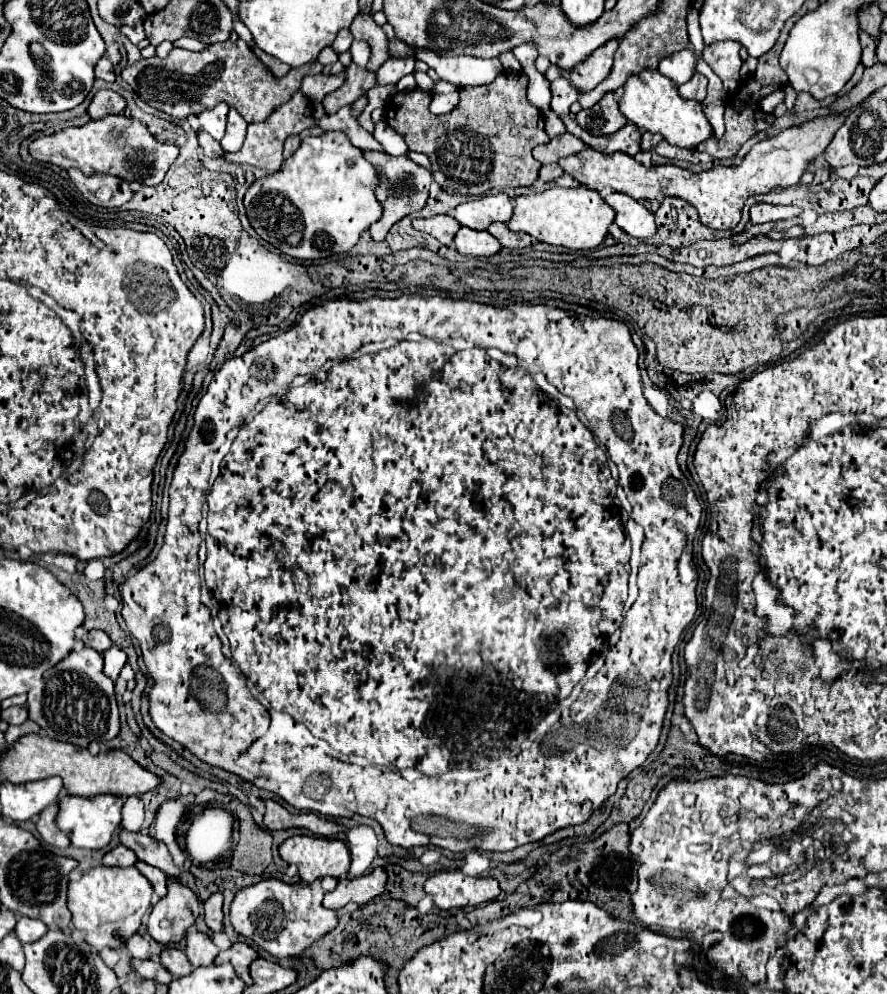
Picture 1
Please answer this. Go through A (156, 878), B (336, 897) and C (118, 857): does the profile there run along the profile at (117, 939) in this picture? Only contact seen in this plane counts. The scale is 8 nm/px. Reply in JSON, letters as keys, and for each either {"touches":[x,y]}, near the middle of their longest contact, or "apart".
{"A":{"touches":[144,876]},"B":"apart","C":{"touches":[117,866]}}

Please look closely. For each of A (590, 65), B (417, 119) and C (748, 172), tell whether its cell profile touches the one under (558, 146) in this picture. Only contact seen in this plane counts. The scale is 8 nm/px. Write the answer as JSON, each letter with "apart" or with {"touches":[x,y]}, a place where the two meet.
{"A":"apart","B":{"touches":[537,146]},"C":{"touches":[571,154]}}

